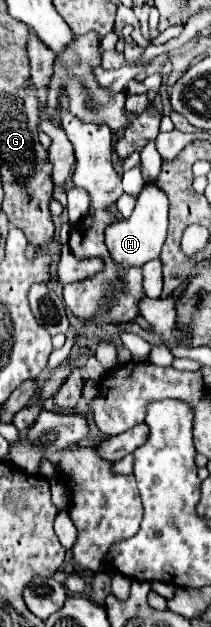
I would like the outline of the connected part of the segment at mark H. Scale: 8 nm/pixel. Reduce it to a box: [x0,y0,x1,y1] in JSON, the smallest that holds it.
[104,183,168,269]

